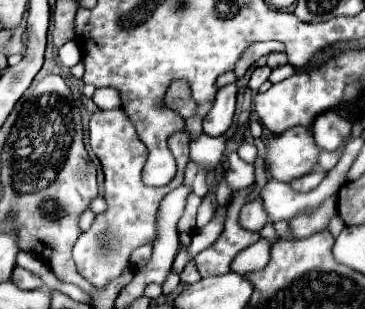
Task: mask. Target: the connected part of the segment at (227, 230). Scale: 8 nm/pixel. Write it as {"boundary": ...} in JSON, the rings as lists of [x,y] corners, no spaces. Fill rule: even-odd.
{"boundary":[[[244,188],[244,190],[234,192],[236,198],[234,198],[234,202],[232,202],[230,208],[228,208],[228,218],[226,218],[226,224],[224,224],[222,234],[218,236],[218,240],[216,240],[210,248],[202,250],[202,252],[194,258],[196,268],[198,268],[198,272],[200,272],[202,278],[226,274],[228,268],[230,268],[232,258],[234,258],[240,250],[252,246],[252,244],[260,238],[260,234],[248,232],[248,230],[240,228],[240,224],[238,224],[240,206],[244,206],[244,198],[246,198],[250,192],[252,192],[252,188]]]}

